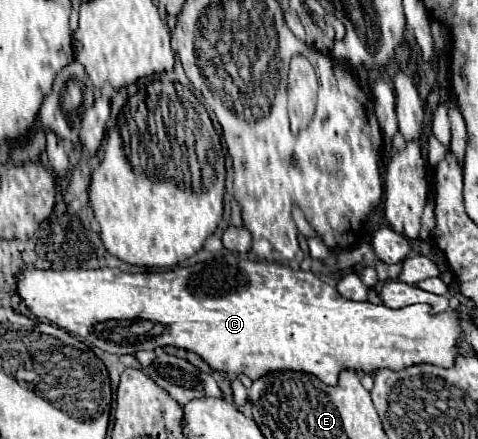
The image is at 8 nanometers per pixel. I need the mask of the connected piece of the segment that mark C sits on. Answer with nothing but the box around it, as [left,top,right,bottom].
[18,251,462,385]

